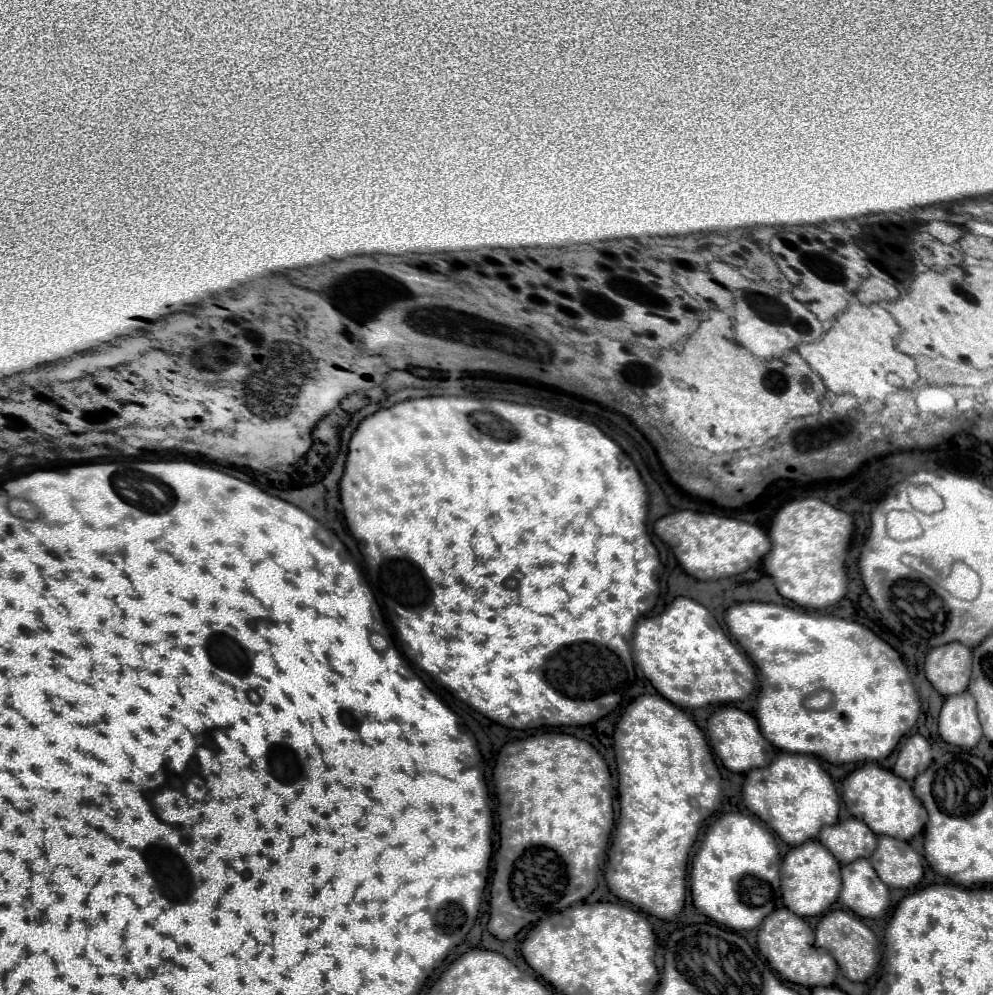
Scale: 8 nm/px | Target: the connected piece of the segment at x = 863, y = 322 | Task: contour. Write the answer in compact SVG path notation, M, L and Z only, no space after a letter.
M853 301L819 341L799 345L797 353L815 373L821 375L829 391L861 399L883 399L889 393L897 393L897 389L909 389L919 379L913 357L895 347L897 335L899 325L885 307L877 303L863 305Z

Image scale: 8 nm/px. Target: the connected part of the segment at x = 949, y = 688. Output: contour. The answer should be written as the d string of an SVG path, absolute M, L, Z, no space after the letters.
M961 643L931 649L925 657L925 677L943 697L963 693L971 677L971 649Z

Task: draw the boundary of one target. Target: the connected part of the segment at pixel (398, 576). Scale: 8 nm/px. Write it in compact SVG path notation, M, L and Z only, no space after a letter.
M476 396L407 399L389 409L381 409L359 423L349 441L349 455L339 487L349 531L363 547L361 553L365 557L369 585L391 619L399 643L405 643L405 653L443 687L453 691L456 698L509 729L591 725L619 705L625 687L635 679L629 643L635 621L651 611L651 603L653 607L657 603L659 589L655 583L655 569L659 565L659 555L645 527L647 487L631 459L613 439L591 423L530 404L500 399L483 401Z

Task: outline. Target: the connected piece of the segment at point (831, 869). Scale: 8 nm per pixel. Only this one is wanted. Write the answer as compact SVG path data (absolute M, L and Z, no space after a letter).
M807 841L803 845L793 847L783 859L780 877L783 903L799 917L815 917L825 913L837 901L841 891L839 861L819 841Z

